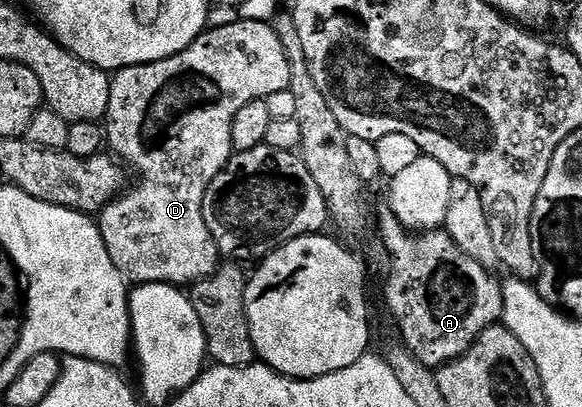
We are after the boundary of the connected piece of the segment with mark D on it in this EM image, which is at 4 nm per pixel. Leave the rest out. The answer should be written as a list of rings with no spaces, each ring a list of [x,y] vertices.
[[[234,19],[234,24],[225,24],[222,28],[206,30],[200,38],[191,42],[187,50],[175,54],[171,58],[163,58],[159,62],[150,64],[136,64],[130,68],[122,68],[111,80],[111,102],[107,102],[107,114],[103,121],[105,138],[114,157],[120,158],[128,167],[137,171],[137,185],[130,187],[124,194],[117,196],[112,203],[106,204],[99,213],[99,227],[101,237],[107,246],[107,254],[111,254],[111,262],[119,270],[119,274],[130,285],[138,284],[172,284],[174,286],[192,286],[203,278],[215,274],[222,267],[223,257],[215,238],[211,238],[211,230],[207,230],[207,222],[203,218],[203,198],[211,186],[211,182],[229,164],[229,159],[235,155],[231,142],[231,126],[235,122],[235,114],[247,106],[247,102],[264,100],[271,94],[290,91],[289,83],[292,80],[291,66],[288,55],[280,41],[272,23],[263,20]]]

